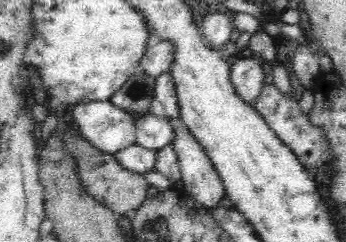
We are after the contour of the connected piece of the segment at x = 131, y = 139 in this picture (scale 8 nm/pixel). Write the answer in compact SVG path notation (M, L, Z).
M110 100L68 109L80 134L94 148L113 155L135 143L136 116L116 108Z

